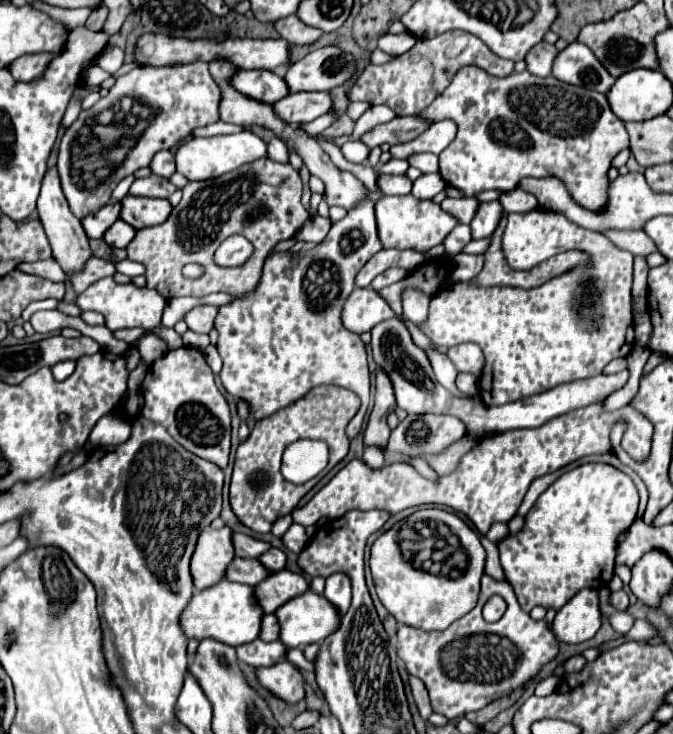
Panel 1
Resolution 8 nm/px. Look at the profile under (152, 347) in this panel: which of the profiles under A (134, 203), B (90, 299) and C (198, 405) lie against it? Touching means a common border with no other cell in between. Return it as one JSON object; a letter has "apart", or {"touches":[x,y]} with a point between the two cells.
{"A":"apart","B":{"touches":[162,340]},"C":{"touches":[159,358]}}

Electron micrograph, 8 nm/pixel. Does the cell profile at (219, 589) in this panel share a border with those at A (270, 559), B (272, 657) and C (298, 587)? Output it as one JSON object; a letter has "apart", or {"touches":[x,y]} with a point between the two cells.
{"A":"apart","B":{"touches":[247,642]},"C":{"touches":[257,602]}}

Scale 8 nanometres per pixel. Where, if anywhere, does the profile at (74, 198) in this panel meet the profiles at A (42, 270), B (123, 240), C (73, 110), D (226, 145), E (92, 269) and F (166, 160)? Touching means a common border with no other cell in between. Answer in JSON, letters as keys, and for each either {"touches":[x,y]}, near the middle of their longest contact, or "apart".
{"A":"apart","B":"apart","C":{"touches":[75,120]},"D":{"touches":[182,142]},"E":"apart","F":{"touches":[158,151]}}

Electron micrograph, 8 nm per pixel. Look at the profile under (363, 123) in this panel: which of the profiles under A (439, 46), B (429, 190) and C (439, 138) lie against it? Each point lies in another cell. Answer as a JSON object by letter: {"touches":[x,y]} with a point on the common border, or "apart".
{"A":{"touches":[387,107]},"B":"apart","C":"apart"}

